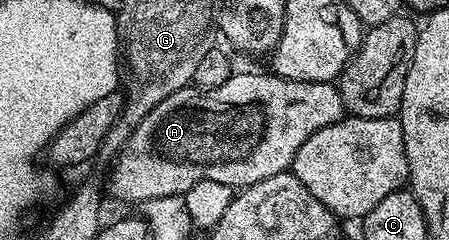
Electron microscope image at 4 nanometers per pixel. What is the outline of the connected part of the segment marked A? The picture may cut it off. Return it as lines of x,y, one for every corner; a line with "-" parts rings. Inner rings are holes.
234,73
226,85
218,85
218,89
201,91
189,85
166,97
166,101
150,109
148,116
132,130
132,136
119,148
110,167
112,180
107,180
107,194
124,203
142,205
158,197
183,196
198,181
209,179
239,189
266,181
266,177
274,177
274,173
289,170
296,151
302,149
306,140
314,137
318,129
326,129
326,125
334,125
345,118
344,102
335,82
294,81
275,73
267,74

